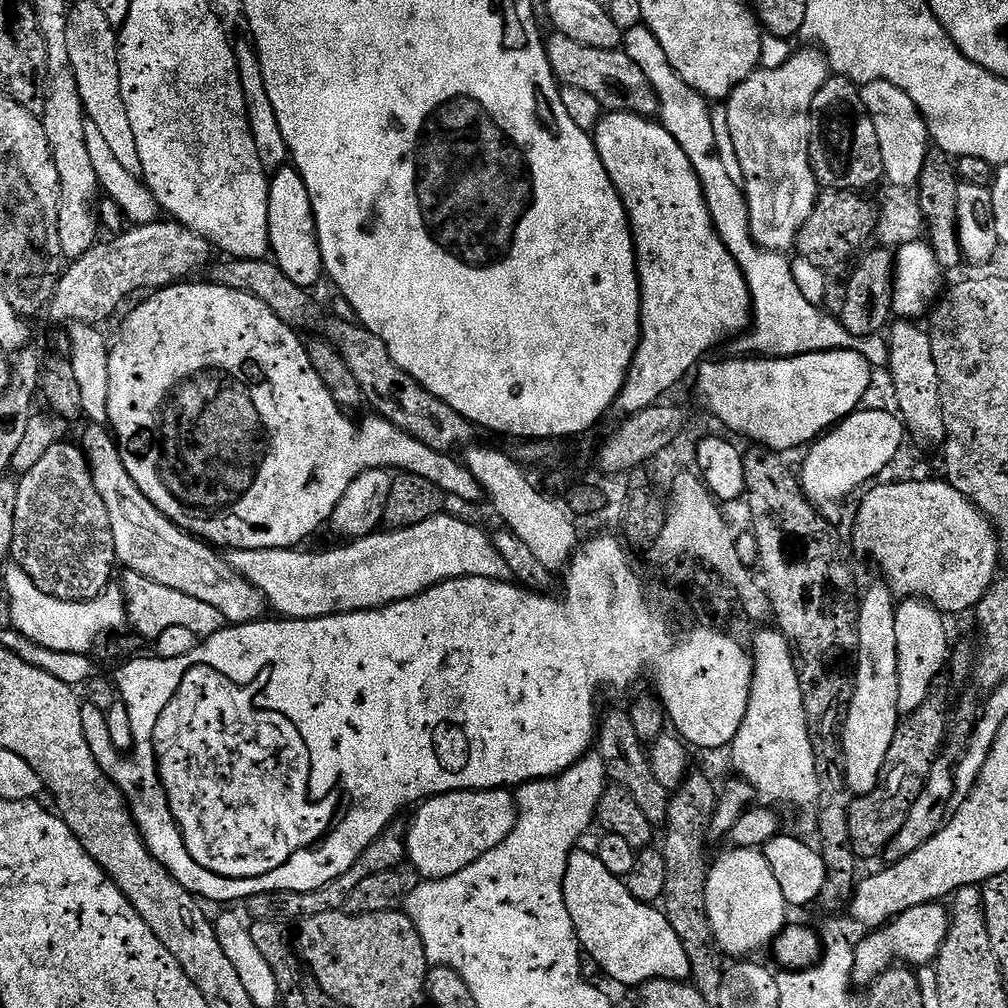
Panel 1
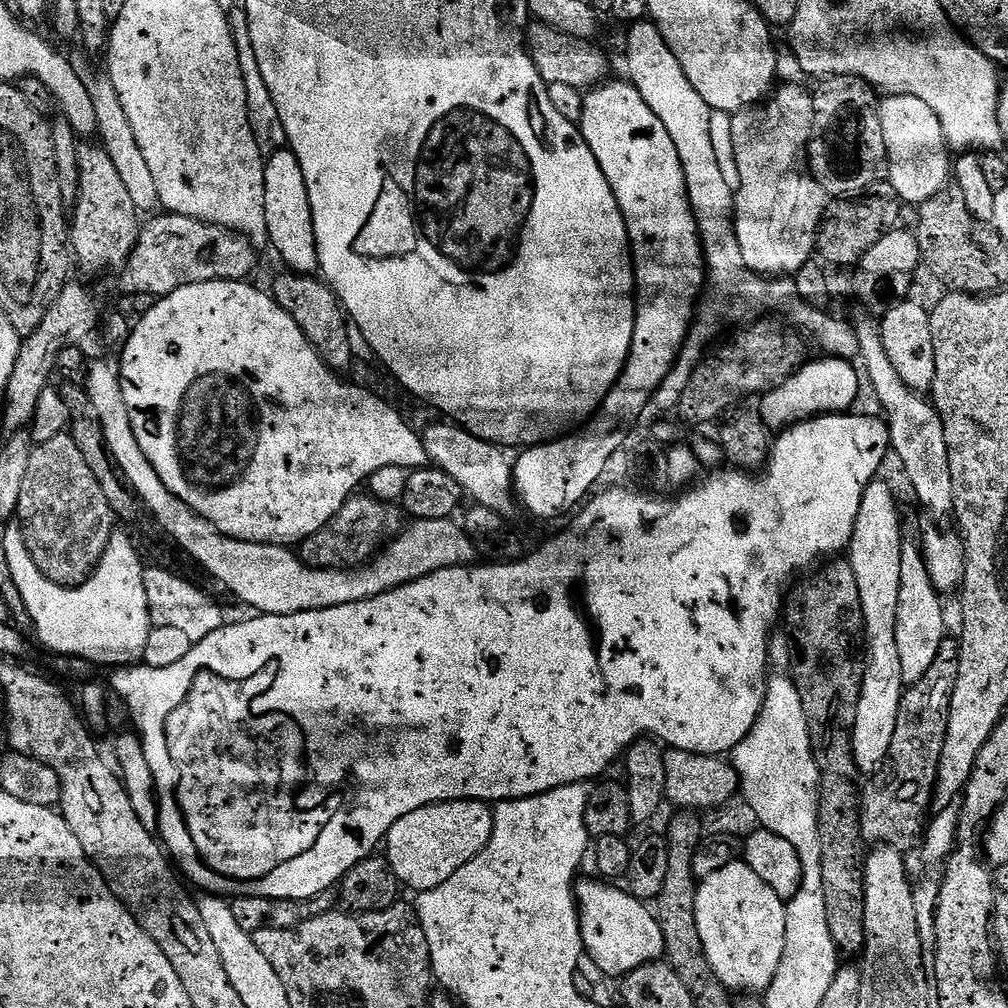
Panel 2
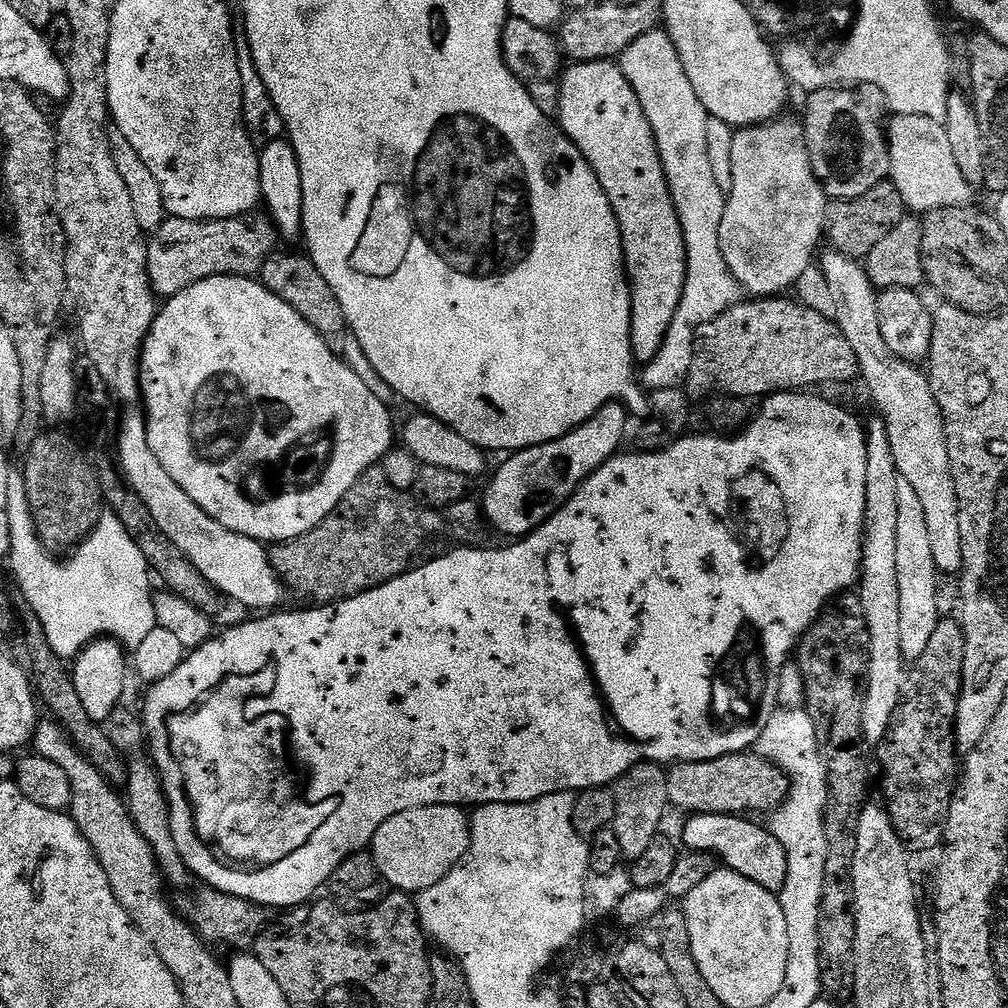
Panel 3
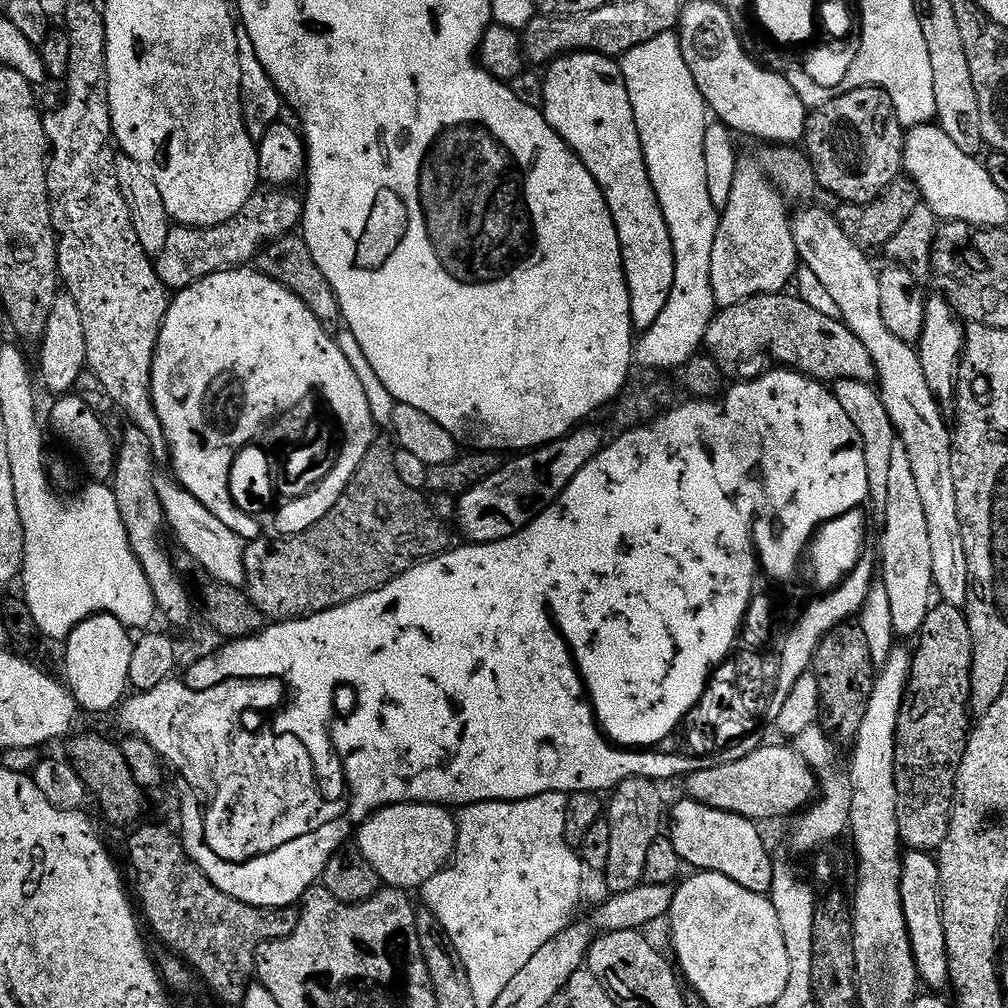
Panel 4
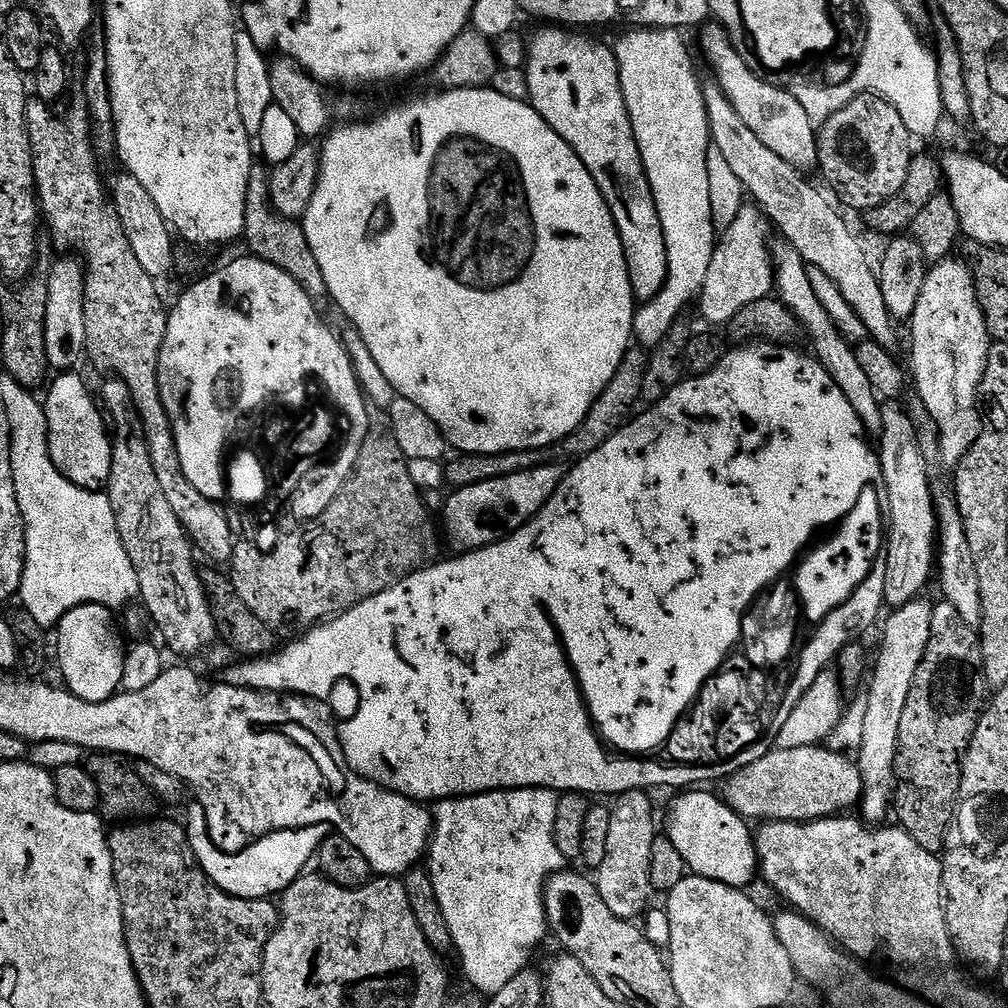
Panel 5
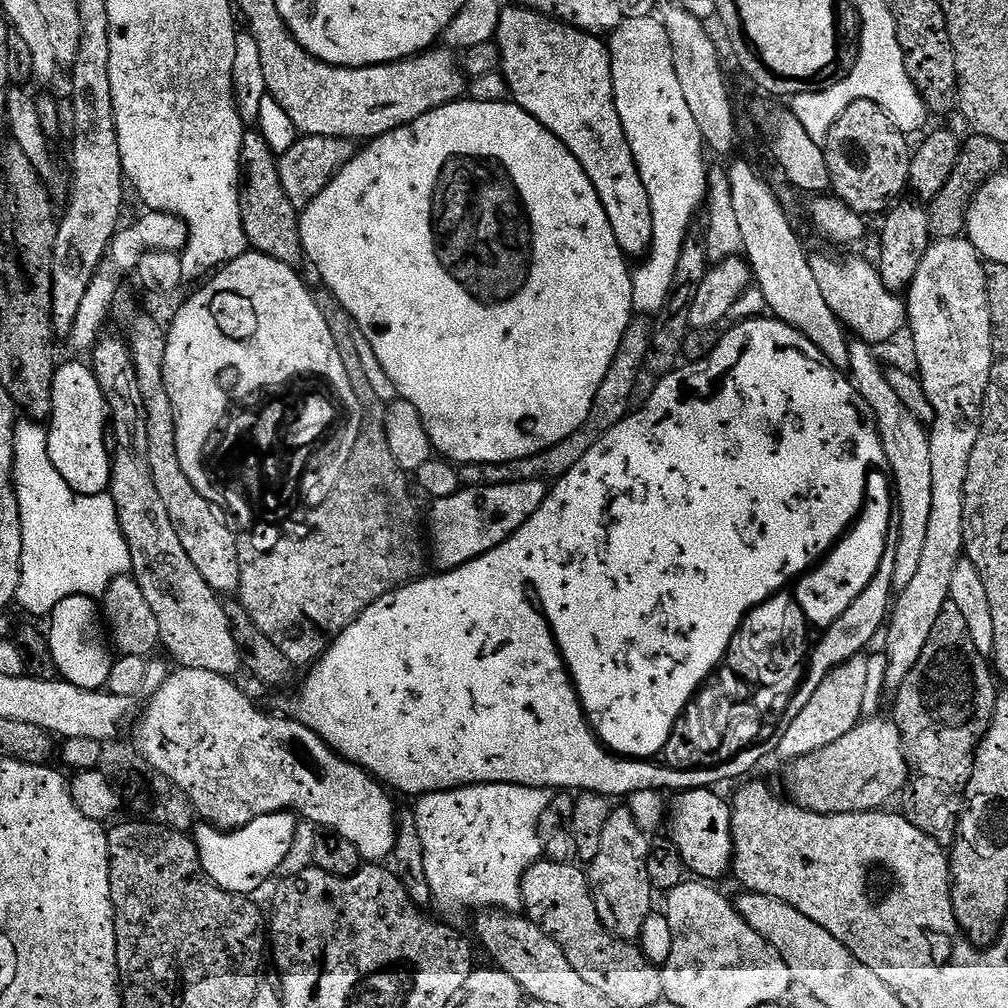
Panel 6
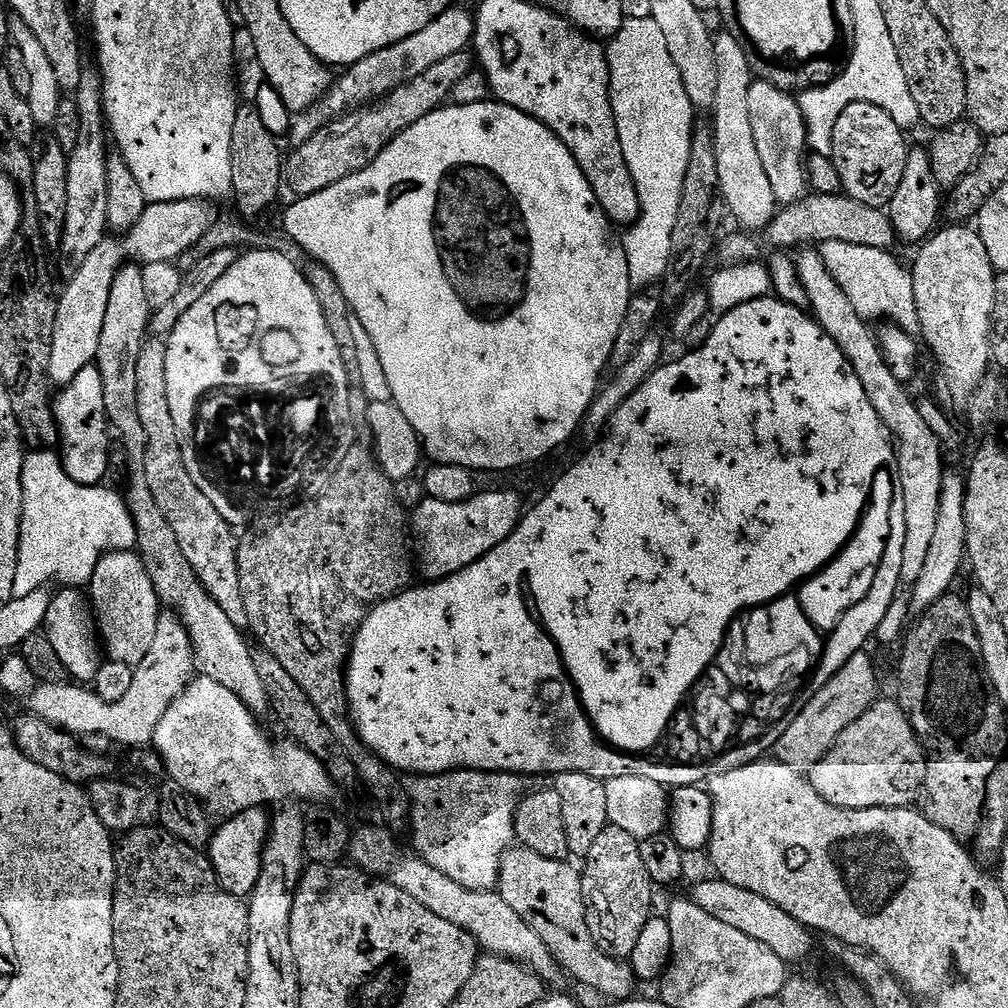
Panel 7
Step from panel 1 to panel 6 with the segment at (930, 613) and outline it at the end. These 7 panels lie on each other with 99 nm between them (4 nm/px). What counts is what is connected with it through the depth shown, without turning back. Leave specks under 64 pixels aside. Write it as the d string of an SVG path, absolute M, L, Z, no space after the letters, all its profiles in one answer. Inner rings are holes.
M853 339L848 345L850 362L847 369L850 371L850 379L856 386L856 393L868 403L876 417L876 427L880 429L882 446L884 447L884 458L888 461L891 479L894 481L894 500L898 505L900 518L900 531L898 532L897 558L894 563L893 589L899 590L910 586L914 579L914 573L918 571L918 565L922 558L922 549L926 542L926 529L930 523L930 498L932 497L932 483L930 479L930 442L928 441L929 429L906 410L902 398L894 394L894 386L890 386L888 373L885 365L880 365L880 360L875 356L873 345L866 344L862 340Z

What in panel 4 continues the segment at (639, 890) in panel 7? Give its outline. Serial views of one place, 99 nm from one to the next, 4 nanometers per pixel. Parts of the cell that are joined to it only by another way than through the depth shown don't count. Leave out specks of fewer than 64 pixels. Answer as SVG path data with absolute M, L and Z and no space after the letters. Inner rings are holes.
M635 776L611 789L612 801L606 804L606 819L610 826L610 859L606 861L602 873L602 879L608 883L609 893L634 890L644 883L646 853L661 835L660 819L666 816L666 804L664 808L660 788L661 785L655 780Z

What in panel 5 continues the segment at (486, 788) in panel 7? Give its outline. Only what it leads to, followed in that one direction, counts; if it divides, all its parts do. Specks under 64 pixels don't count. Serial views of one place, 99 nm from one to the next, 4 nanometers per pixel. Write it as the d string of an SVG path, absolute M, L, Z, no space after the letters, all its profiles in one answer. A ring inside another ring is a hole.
M511 788L508 792L483 792L477 796L458 796L455 800L439 801L431 809L430 819L433 823L432 835L426 853L426 867L434 882L434 894L438 894L438 906L442 906L442 918L446 918L446 926L450 926L450 938L454 945L455 955L460 955L460 964L473 984L475 991L480 994L491 994L506 986L508 977L514 970L525 967L524 959L528 952L524 948L532 948L545 935L549 935L548 916L544 913L544 886L548 877L565 867L564 855L554 842L554 814L560 801L560 796L550 788Z

